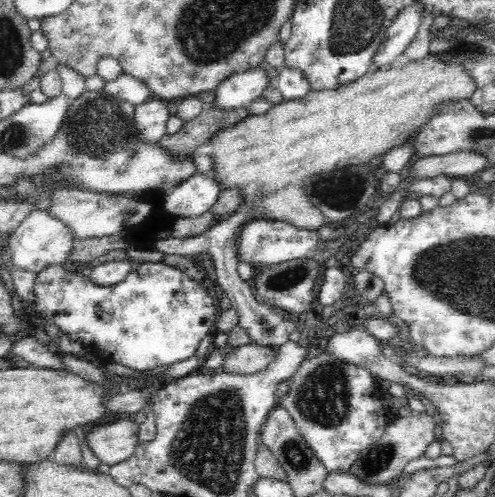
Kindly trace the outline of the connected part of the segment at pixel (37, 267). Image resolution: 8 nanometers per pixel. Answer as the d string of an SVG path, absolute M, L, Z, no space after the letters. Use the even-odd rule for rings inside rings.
M38 209L26 216L24 222L16 228L16 232L9 236L7 248L14 268L38 273L50 264L64 263L73 242L73 236L65 224L48 215L46 210Z

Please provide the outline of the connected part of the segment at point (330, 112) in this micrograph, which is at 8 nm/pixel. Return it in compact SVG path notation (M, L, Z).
M428 56L423 58L422 61L410 61L408 66L396 70L388 70L388 72L382 72L381 69L371 69L362 78L358 78L350 84L344 84L342 88L336 88L334 90L326 91L310 91L307 92L302 98L295 99L283 99L278 104L271 105L270 110L261 115L250 115L236 121L233 125L216 129L206 142L206 147L209 146L210 160L212 160L212 178L218 182L218 189L221 192L225 191L238 191L240 193L241 203L251 208L255 218L258 219L270 219L280 220L292 224L298 228L298 230L306 230L308 232L315 232L316 228L323 224L333 224L328 221L328 217L324 219L322 213L314 208L313 204L310 204L308 196L304 187L304 180L310 178L310 176L316 176L316 174L322 174L326 171L338 171L347 169L350 166L360 166L360 164L369 164L371 160L374 160L376 156L386 154L394 147L398 147L400 144L404 144L405 140L410 136L417 134L420 131L420 126L426 124L434 114L440 112L442 108L442 102L454 102L458 99L470 99L474 90L476 90L476 81L466 76L466 69L456 68L456 66L446 66L446 56Z

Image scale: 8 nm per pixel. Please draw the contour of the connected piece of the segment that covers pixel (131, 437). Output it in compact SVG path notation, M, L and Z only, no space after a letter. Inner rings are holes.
M126 417L112 419L110 424L95 425L85 433L88 450L99 463L113 465L133 456L138 444L139 425Z

